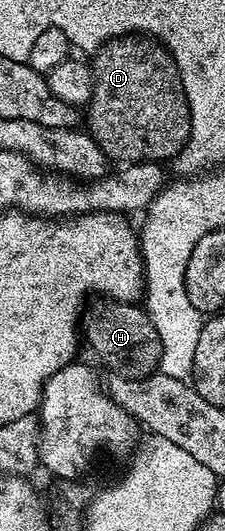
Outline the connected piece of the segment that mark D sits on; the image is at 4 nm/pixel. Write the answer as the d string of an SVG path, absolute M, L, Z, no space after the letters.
M143 34L118 36L103 44L91 57L92 97L86 105L86 131L109 161L127 166L141 162L165 162L183 153L192 133L192 115L174 58L157 42Z

